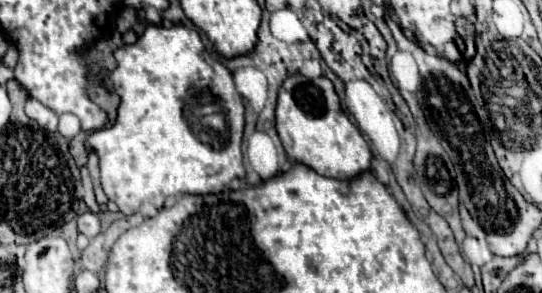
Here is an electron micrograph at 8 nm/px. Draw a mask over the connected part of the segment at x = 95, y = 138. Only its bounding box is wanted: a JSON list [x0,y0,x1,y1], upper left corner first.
[87,23,245,215]

